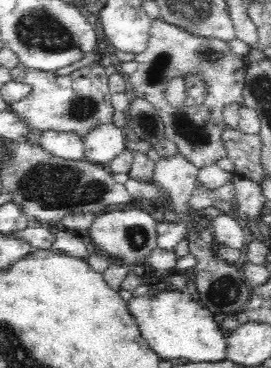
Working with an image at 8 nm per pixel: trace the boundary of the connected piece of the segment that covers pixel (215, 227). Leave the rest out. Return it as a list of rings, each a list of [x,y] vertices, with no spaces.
[[[224,213],[213,218],[210,222],[213,231],[213,240],[218,246],[243,250],[244,244],[244,224],[234,213]]]

